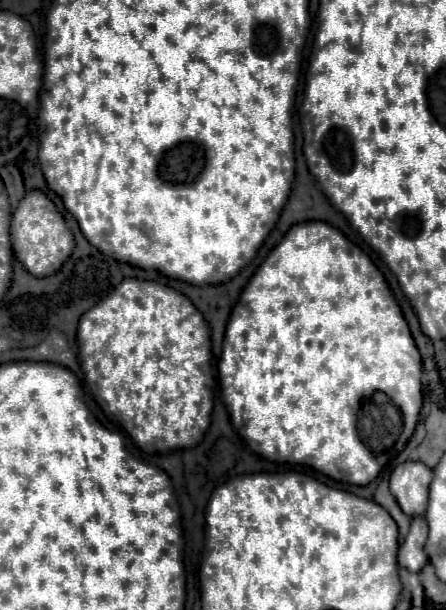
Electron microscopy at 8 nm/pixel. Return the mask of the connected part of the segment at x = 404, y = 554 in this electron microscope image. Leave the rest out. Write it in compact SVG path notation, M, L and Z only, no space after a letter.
M414 517L410 525L410 533L406 535L404 543L400 545L398 551L398 565L406 567L408 571L416 573L428 563L428 555L424 553L424 543L426 543L428 527L424 517Z

